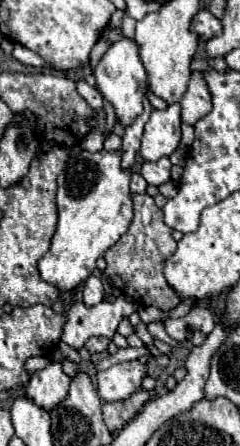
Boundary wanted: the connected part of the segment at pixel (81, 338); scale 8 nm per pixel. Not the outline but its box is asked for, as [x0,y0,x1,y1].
[61,295,137,349]

